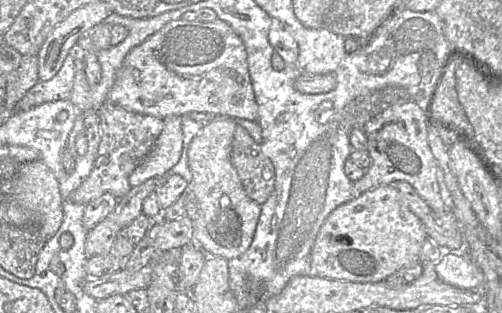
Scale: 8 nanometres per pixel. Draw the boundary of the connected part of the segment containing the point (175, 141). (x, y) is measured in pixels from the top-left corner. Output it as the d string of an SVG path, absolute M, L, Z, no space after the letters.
M182 116L163 119L163 130L154 147L129 177L131 187L141 185L150 178L163 176L180 160L182 154Z

